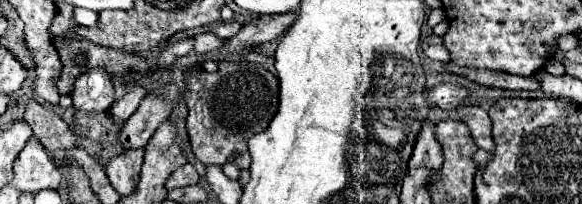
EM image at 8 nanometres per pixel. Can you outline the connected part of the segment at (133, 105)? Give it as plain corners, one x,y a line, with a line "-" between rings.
139,85
131,87
129,93
127,93
121,101
113,103
113,107
109,109
111,117
113,117
115,121
125,121
125,119
129,119
129,117
135,113
135,109
139,107
139,101
141,101
143,97
145,97
145,89
143,89
143,87
139,87

